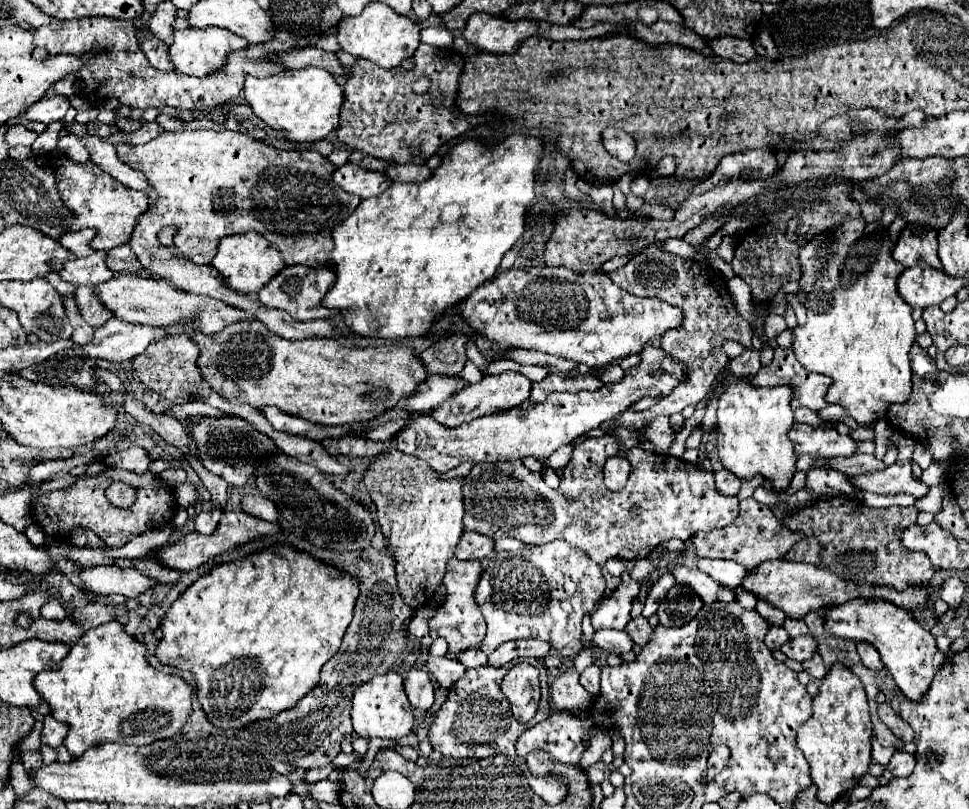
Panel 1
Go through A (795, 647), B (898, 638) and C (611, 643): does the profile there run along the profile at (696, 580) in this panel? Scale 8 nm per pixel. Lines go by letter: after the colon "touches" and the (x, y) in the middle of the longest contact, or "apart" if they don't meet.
A: apart
B: apart
C: apart

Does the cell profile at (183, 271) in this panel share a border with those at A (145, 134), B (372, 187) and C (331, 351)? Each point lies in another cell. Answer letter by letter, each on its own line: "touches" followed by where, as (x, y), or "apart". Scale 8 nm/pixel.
A: touches (139, 143)
B: touches (339, 185)
C: touches (290, 339)

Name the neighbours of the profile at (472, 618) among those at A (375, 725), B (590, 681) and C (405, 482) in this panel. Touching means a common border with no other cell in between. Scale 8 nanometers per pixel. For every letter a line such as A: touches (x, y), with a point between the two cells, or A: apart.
A: apart
B: apart
C: touches (446, 568)

